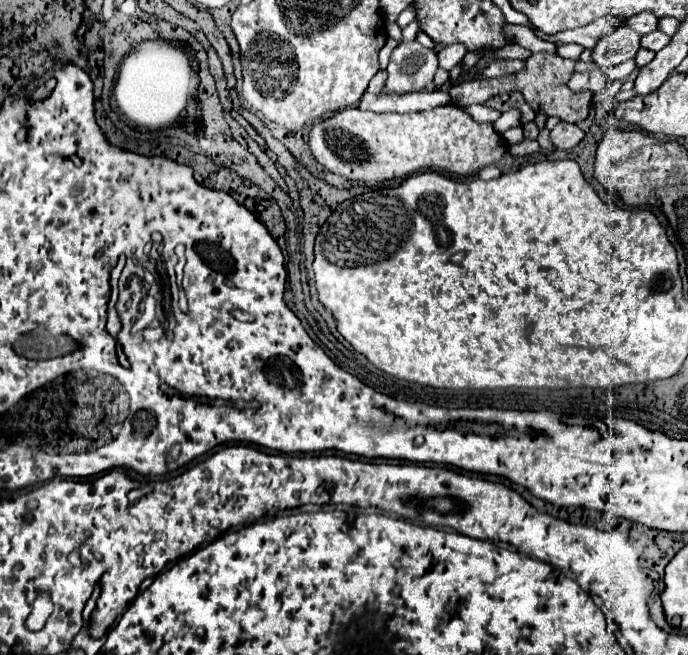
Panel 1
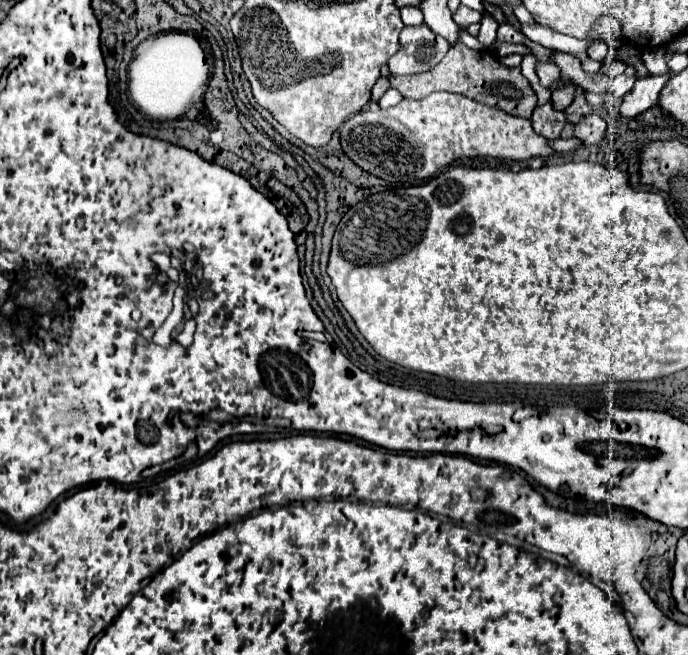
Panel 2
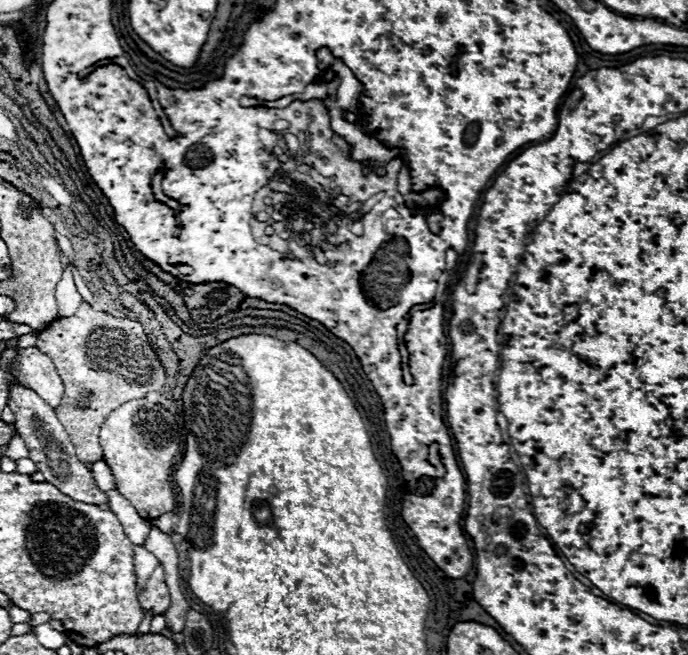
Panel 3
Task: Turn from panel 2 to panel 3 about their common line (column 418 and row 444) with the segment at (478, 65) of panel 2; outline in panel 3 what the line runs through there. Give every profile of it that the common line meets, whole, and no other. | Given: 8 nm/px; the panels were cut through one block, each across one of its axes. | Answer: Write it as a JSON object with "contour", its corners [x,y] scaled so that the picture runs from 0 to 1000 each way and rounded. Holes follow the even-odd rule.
{"contour":[[[119,461],[108,482],[78,489],[67,501],[67,510],[61,504],[52,531],[76,547],[93,583],[93,608],[78,629],[99,666],[105,666],[110,696],[122,708],[148,702],[142,656],[157,632],[186,611],[233,595],[241,583],[241,565],[215,522],[209,498],[198,489],[166,485],[148,473],[137,473],[128,461]]]}

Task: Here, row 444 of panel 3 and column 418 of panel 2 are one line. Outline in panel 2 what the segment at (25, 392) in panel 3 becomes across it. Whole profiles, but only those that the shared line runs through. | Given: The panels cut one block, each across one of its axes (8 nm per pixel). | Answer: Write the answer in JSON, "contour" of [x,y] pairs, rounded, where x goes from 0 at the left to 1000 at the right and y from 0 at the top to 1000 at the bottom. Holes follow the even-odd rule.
{"contour":[[[619,37],[590,40],[581,49],[581,76],[564,92],[570,116],[628,107],[651,79],[651,64]]]}

